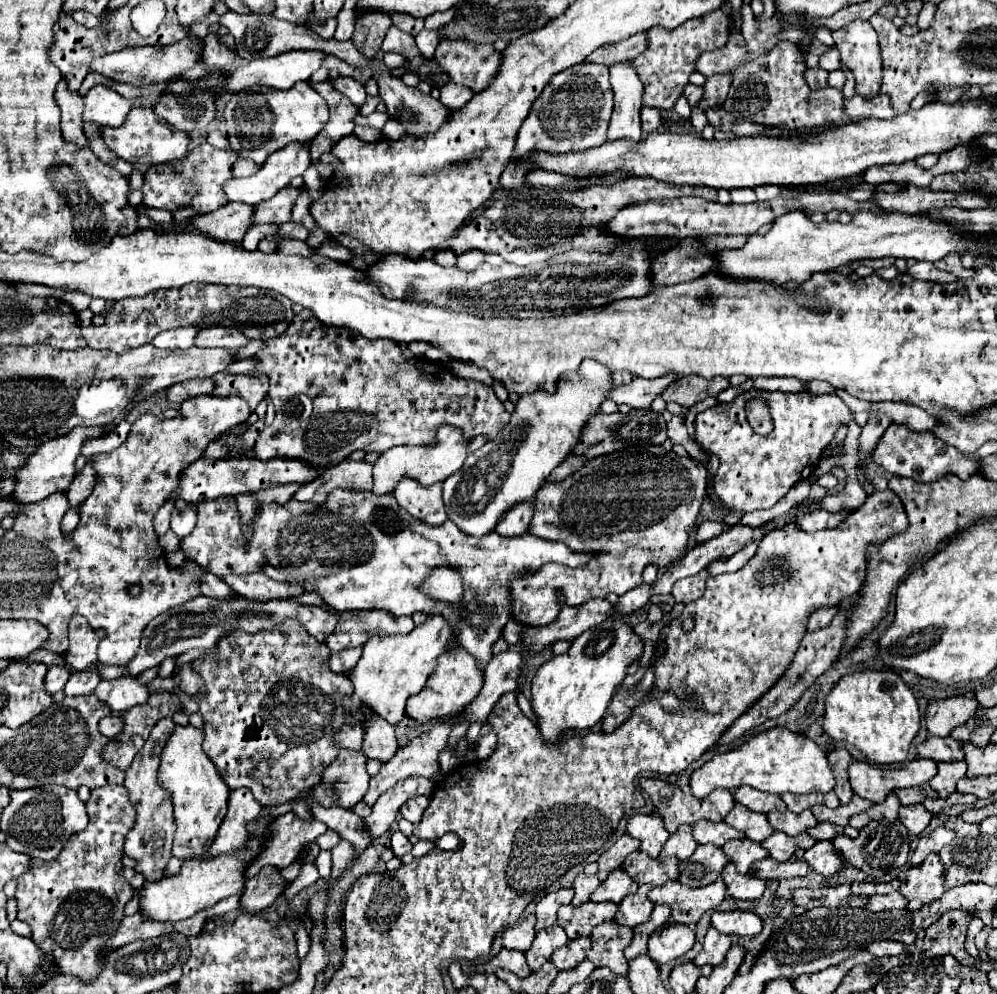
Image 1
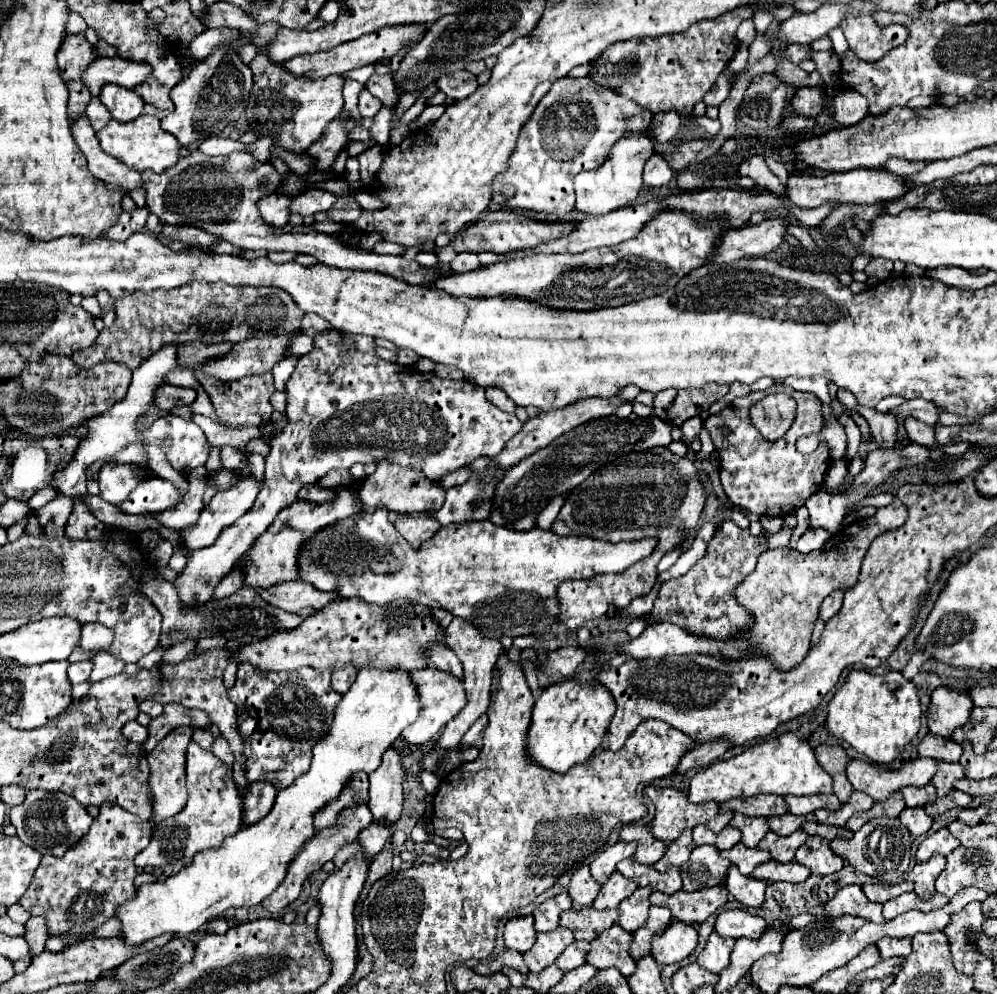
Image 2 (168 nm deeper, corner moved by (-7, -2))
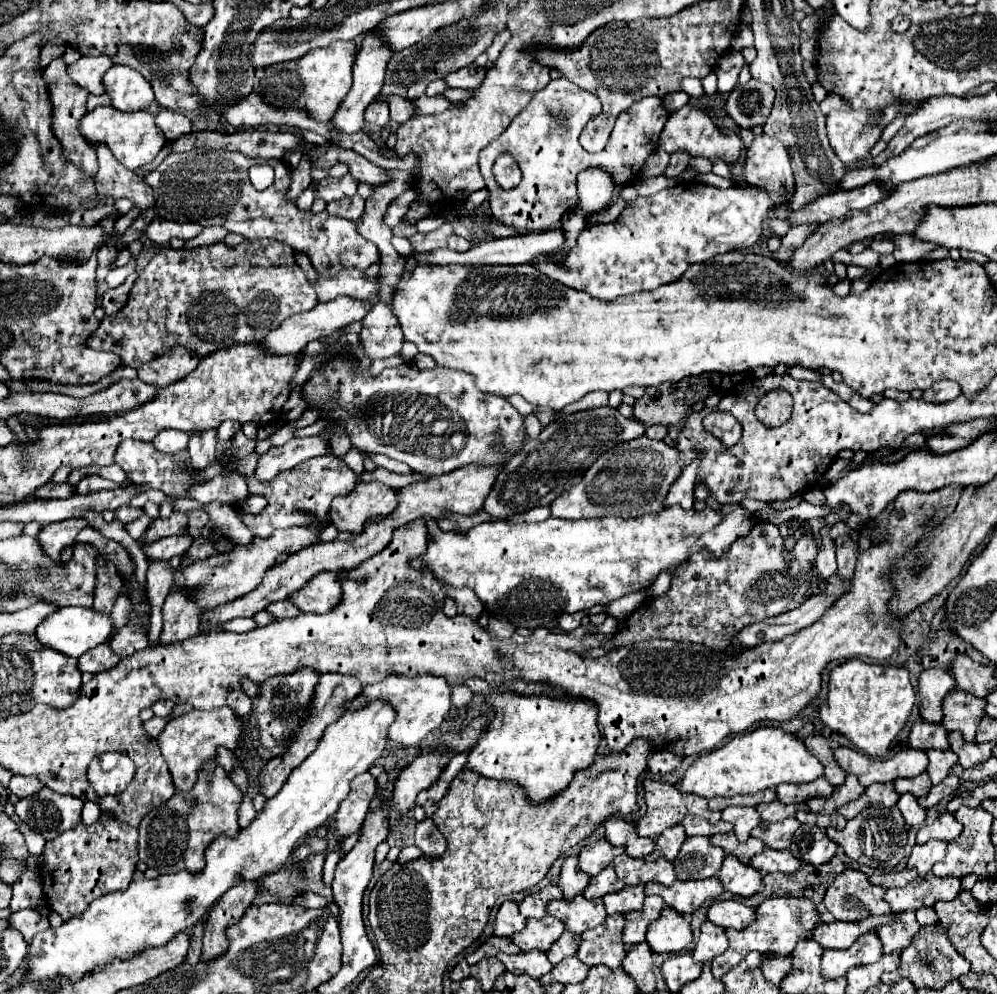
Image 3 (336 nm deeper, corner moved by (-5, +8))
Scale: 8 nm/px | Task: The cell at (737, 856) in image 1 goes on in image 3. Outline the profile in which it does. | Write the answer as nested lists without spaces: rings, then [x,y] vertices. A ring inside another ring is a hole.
[[[748,838],[746,842],[740,842],[738,844],[738,848],[732,852],[742,864],[748,864],[750,862],[750,858],[752,856],[756,856],[758,852],[762,852],[766,846],[764,846],[764,842],[758,842],[756,838]]]

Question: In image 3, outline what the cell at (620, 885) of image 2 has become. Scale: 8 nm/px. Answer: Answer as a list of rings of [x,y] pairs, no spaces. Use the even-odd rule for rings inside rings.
[[[606,866],[598,876],[594,876],[588,884],[588,888],[584,890],[584,896],[588,900],[594,900],[594,898],[602,898],[606,894],[612,894],[612,892],[620,892],[626,884],[616,876],[614,872],[614,866]]]

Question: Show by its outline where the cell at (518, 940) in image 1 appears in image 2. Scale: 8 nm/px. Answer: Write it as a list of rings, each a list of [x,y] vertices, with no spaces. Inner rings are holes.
[[[518,916],[510,918],[504,926],[504,944],[508,948],[514,948],[518,952],[526,952],[532,948],[536,940],[536,930],[534,930],[534,918],[528,916]]]

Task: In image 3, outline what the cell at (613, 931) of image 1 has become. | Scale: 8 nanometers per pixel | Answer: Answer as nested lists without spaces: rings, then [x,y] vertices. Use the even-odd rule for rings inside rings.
[[[614,914],[608,916],[606,922],[600,926],[586,930],[580,938],[578,958],[586,966],[598,966],[604,964],[608,968],[620,968],[622,960],[626,958],[626,946],[622,942],[622,928],[624,928],[624,916]]]

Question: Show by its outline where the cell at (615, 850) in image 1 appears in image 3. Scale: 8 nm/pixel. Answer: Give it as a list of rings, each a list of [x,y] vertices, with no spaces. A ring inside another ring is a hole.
[[[598,840],[594,844],[588,844],[580,852],[580,868],[588,876],[596,876],[600,870],[604,870],[618,854],[622,854],[622,846],[612,846],[608,840]]]

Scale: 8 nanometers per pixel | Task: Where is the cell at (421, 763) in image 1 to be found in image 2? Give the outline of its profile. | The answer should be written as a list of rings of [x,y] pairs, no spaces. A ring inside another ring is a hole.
[[[454,618],[450,622],[450,626],[446,628],[446,644],[456,652],[456,656],[460,658],[462,666],[464,666],[464,686],[466,686],[466,692],[468,692],[468,704],[460,710],[460,714],[456,718],[452,718],[446,726],[446,730],[442,732],[442,738],[438,742],[438,748],[434,752],[430,752],[424,760],[422,760],[422,766],[424,770],[428,772],[434,772],[438,778],[442,778],[438,772],[436,772],[436,766],[438,762],[442,760],[444,752],[448,748],[454,748],[460,744],[462,736],[468,732],[468,728],[480,718],[480,714],[484,714],[488,710],[488,694],[490,694],[490,684],[492,684],[492,668],[498,660],[498,656],[502,654],[502,644],[498,640],[492,640],[492,638],[484,638],[478,628],[472,628],[472,624],[468,624],[466,620],[460,620],[460,618]]]

